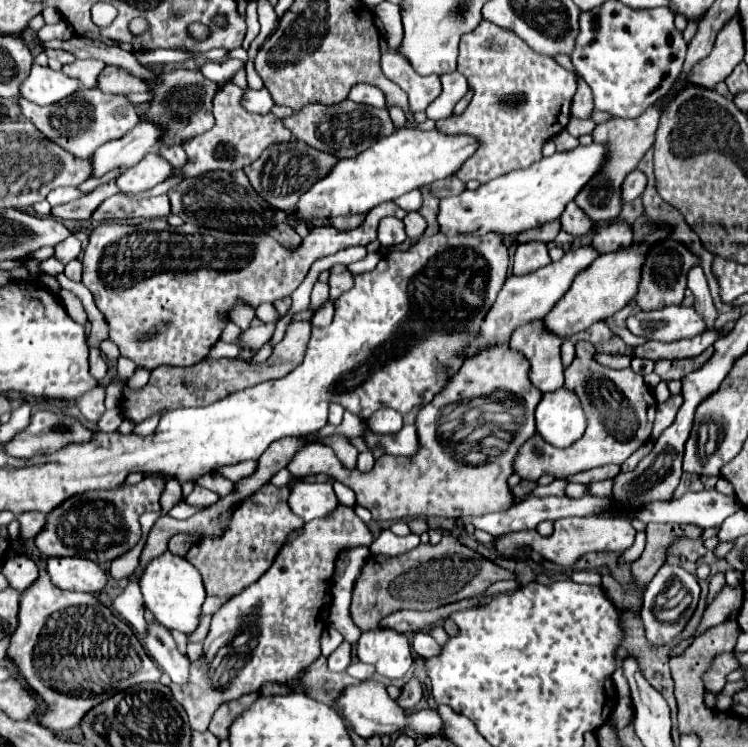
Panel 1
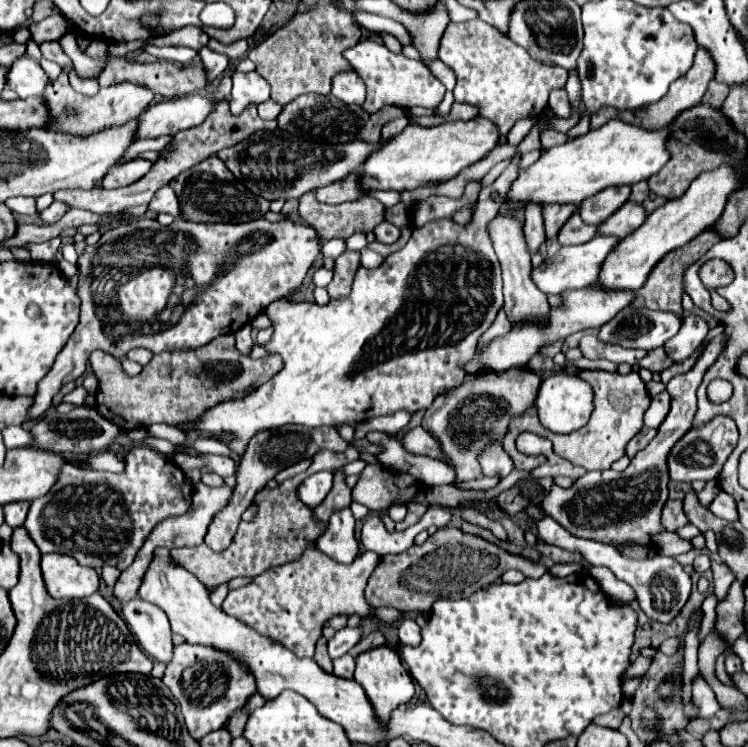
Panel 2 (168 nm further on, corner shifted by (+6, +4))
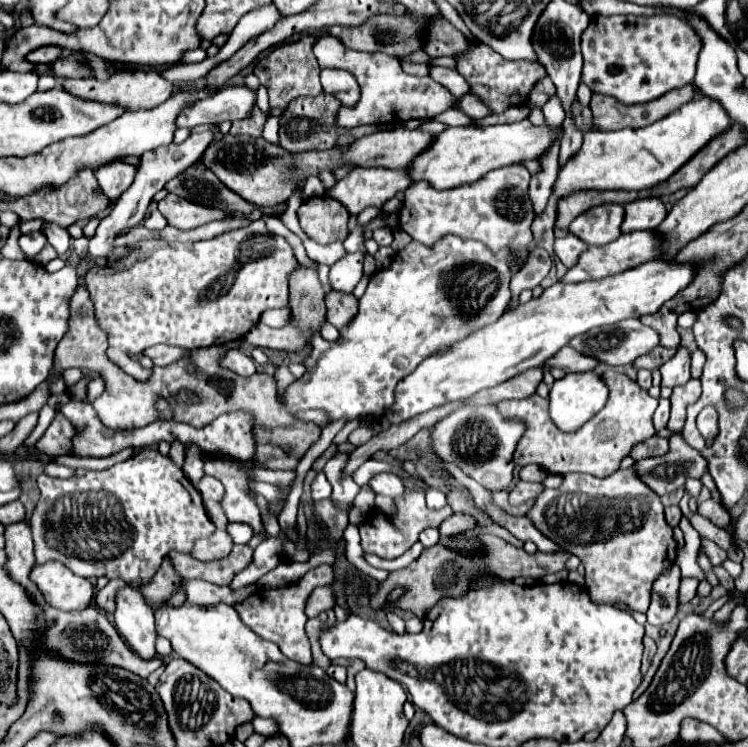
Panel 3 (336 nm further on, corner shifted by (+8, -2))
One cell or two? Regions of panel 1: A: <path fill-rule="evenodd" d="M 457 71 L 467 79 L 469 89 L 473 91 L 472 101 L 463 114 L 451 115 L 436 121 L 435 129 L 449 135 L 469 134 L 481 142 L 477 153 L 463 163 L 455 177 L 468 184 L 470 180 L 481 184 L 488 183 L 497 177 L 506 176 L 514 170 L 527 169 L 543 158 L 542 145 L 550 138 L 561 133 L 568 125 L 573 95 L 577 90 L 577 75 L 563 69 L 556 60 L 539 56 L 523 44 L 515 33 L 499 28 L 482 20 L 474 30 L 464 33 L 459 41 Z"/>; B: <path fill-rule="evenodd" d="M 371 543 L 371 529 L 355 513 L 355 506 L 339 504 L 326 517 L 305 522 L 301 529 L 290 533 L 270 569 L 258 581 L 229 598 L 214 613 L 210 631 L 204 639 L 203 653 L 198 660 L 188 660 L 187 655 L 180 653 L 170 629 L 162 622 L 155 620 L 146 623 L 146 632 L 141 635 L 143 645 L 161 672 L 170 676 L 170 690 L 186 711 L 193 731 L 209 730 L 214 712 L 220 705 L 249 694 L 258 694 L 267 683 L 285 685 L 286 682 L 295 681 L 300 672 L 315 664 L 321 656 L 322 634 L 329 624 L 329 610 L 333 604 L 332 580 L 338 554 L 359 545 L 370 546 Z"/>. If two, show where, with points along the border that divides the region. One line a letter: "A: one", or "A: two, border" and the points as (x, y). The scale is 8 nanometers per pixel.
A: one
B: two, border (189, 660), (188, 675), (185, 681), (182, 683), (172, 682)

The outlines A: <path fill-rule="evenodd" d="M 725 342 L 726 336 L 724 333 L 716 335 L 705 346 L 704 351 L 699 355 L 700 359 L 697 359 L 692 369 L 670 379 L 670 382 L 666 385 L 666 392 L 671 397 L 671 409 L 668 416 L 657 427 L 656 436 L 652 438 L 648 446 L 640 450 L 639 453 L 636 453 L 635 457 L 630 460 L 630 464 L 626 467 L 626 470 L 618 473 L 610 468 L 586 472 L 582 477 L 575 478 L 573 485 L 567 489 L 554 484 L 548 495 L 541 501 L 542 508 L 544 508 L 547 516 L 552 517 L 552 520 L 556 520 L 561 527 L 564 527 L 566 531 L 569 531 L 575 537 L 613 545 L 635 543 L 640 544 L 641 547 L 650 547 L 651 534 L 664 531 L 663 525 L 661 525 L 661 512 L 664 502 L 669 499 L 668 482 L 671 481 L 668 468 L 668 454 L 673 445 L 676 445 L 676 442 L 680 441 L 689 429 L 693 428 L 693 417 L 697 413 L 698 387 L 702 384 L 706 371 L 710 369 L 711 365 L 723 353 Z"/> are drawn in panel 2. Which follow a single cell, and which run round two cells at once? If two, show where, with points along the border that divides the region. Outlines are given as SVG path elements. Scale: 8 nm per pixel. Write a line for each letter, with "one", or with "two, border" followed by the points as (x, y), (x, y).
A: one

